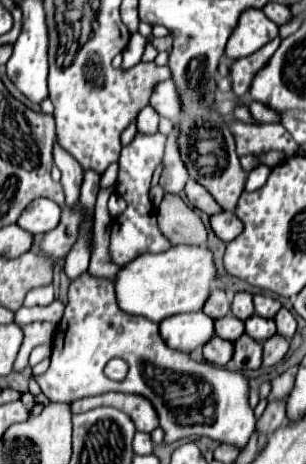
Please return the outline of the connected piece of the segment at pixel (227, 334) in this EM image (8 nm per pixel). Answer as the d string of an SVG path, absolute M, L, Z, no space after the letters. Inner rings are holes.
M226 314L224 320L214 320L214 332L224 340L234 342L238 336L244 334L244 322L238 320L234 314Z

